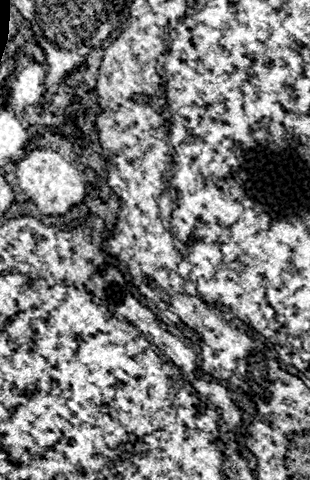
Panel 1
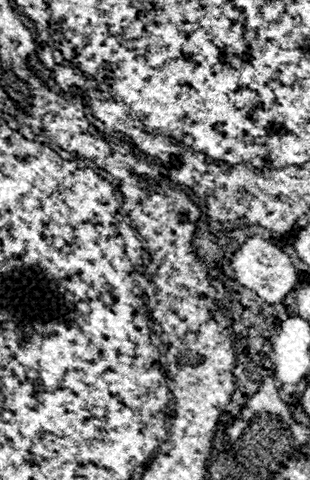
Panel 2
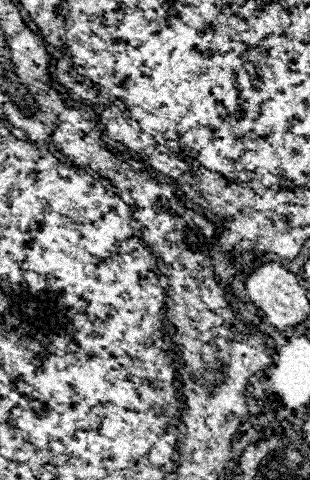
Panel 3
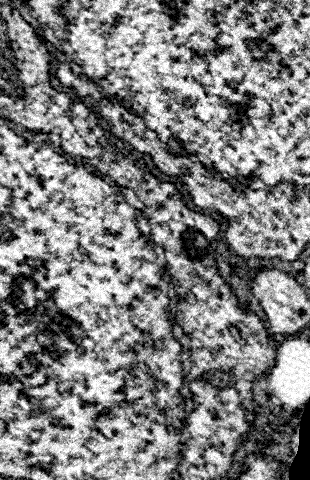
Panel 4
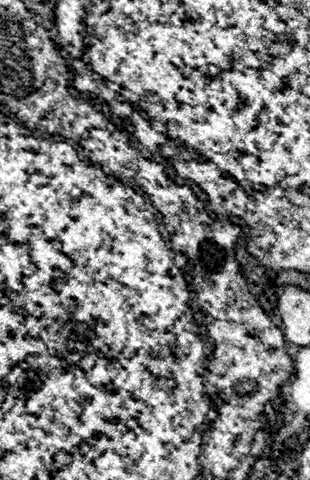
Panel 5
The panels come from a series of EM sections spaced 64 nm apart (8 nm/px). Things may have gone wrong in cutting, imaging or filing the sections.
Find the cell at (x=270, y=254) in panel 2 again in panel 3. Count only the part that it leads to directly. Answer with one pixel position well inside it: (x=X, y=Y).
(x=271, y=287)

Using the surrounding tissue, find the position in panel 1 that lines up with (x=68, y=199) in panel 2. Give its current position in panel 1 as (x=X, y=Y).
(x=228, y=274)

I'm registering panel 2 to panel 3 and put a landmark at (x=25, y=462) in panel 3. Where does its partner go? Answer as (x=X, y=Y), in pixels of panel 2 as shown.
(x=18, y=445)

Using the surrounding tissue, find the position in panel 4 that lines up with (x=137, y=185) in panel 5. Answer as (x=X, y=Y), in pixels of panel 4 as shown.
(x=121, y=178)

